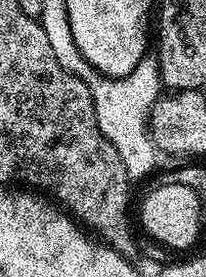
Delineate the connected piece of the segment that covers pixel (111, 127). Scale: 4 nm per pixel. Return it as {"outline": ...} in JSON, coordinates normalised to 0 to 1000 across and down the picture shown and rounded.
{"outline":[[[714,202],[675,217],[641,260],[592,282],[490,274],[466,289],[476,296],[456,292],[442,321],[471,458],[558,534],[558,549],[578,549],[578,578],[597,578],[597,606],[617,606],[631,646],[714,639],[772,574],[762,523],[743,516],[743,491],[723,477],[723,412],[791,336],[757,206]]]}

